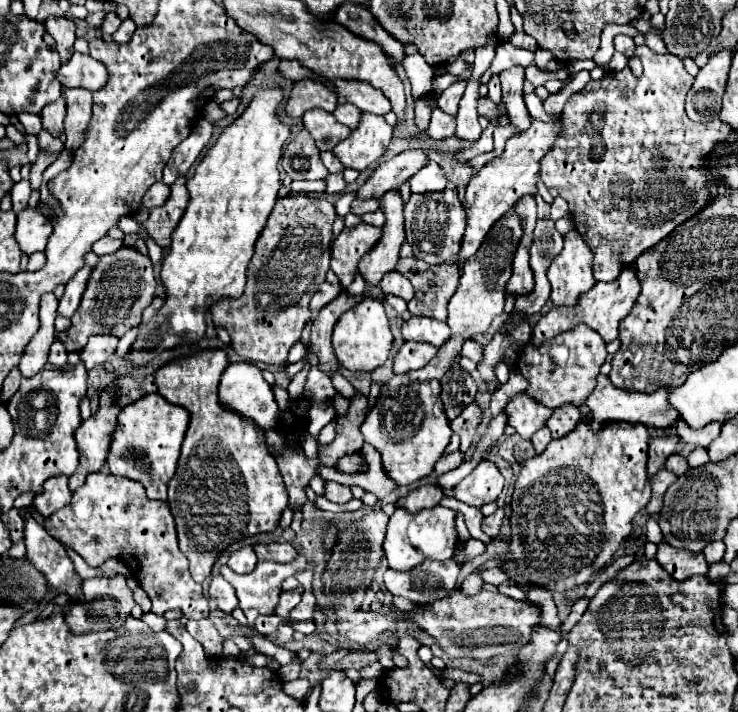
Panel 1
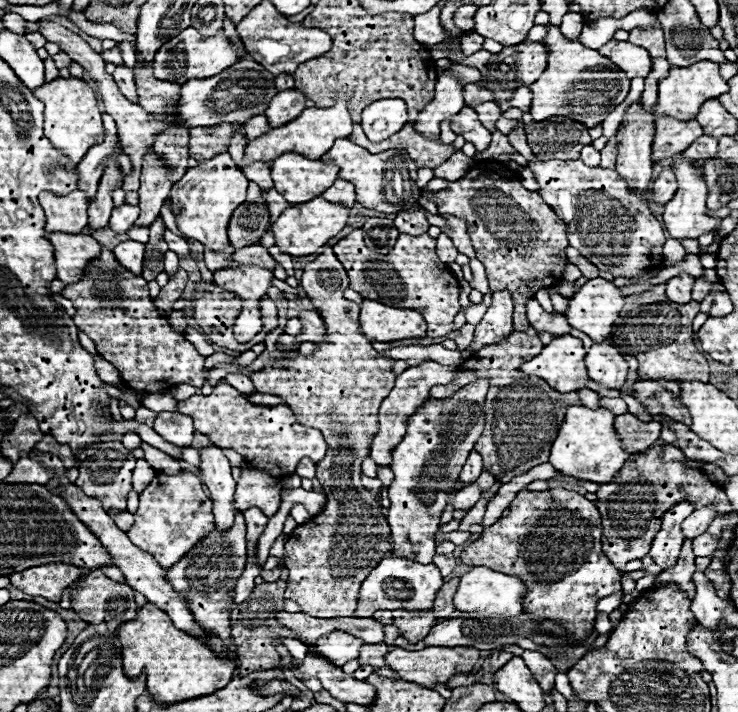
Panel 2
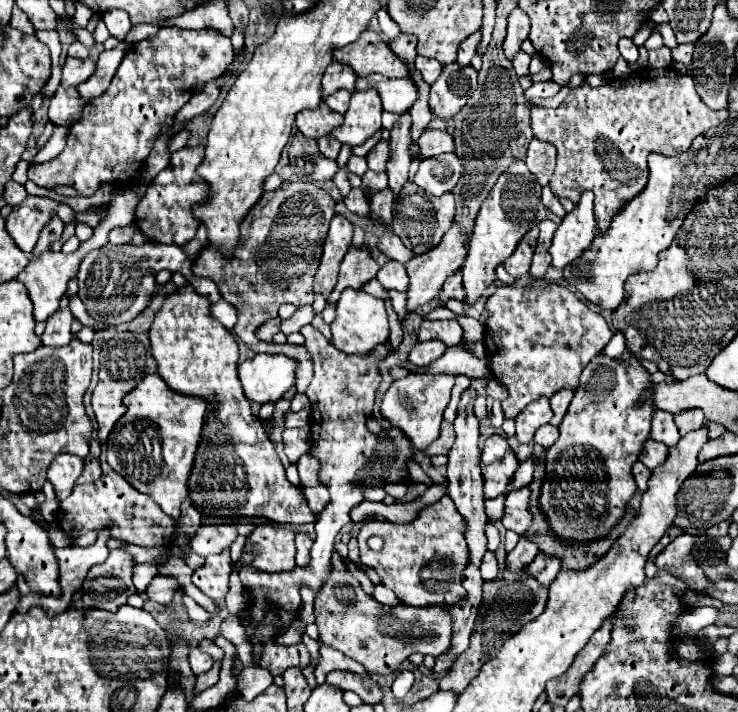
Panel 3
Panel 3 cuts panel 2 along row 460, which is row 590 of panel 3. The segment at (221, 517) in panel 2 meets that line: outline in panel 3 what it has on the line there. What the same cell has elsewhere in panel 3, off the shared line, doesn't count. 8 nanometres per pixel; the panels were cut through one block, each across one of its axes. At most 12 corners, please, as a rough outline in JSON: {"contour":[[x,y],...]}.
{"contour":[[230,550],[208,556],[192,582],[212,600],[224,600],[232,572]]}

